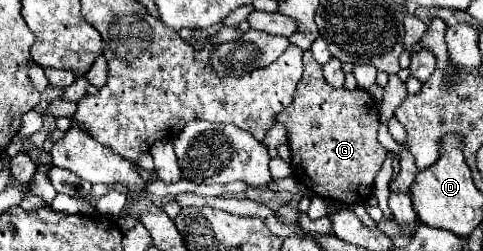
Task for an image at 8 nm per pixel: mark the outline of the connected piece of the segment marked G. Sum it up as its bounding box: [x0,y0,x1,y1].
[277,51,387,203]

